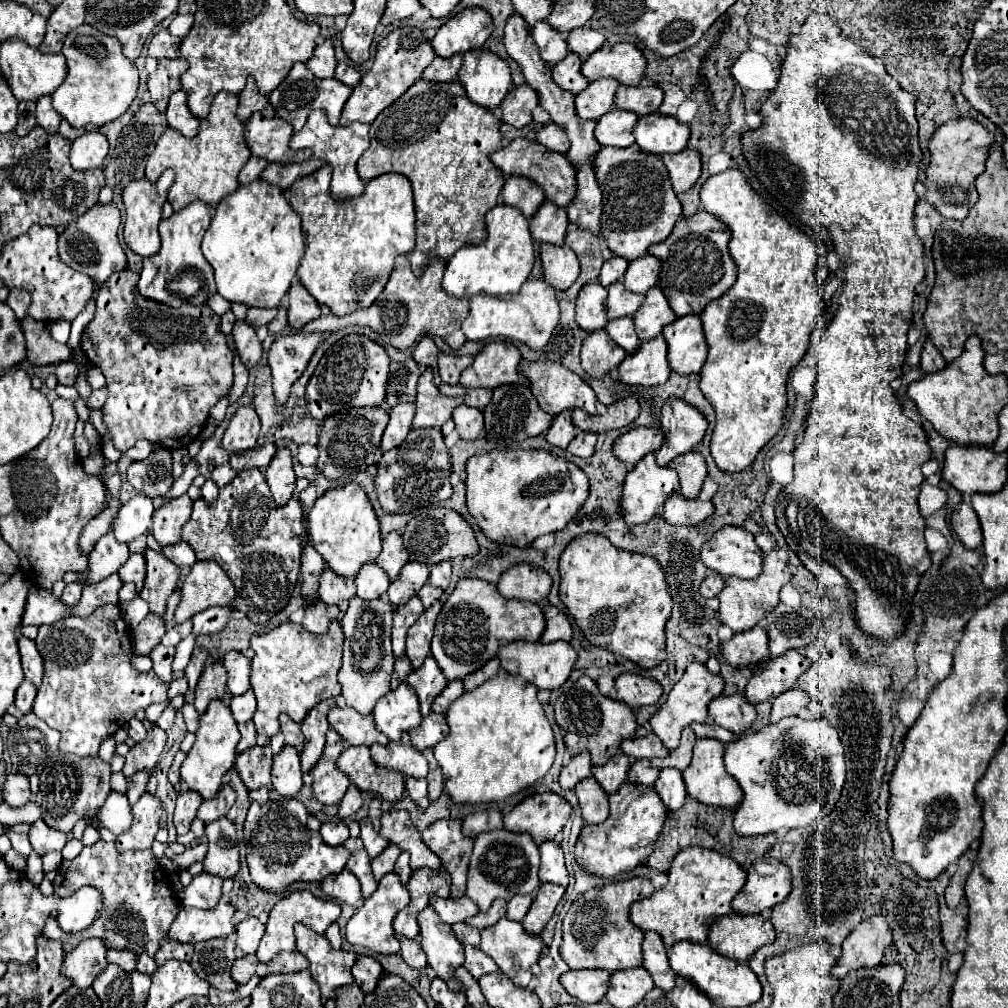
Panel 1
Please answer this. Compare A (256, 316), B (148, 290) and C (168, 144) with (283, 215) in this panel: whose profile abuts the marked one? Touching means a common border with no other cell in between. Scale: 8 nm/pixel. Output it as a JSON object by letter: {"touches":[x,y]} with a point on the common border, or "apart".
{"A":{"touches":[263,307]},"B":{"touches":[204,253]},"C":{"touches":[225,196]}}

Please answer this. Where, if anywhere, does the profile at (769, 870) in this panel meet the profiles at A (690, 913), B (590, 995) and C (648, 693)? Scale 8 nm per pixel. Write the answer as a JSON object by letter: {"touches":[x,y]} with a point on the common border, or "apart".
{"A":{"touches":[738,891]},"B":"apart","C":"apart"}

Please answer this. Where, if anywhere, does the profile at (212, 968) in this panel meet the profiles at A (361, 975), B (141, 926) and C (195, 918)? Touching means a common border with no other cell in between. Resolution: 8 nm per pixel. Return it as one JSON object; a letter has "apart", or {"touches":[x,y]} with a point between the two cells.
{"A":"apart","B":"apart","C":{"touches":[213,937]}}

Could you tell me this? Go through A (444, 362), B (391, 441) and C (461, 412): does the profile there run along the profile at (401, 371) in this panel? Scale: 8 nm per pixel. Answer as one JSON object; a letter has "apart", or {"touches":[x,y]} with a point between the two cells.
{"A":"apart","B":{"touches":[400,403]},"C":"apart"}

